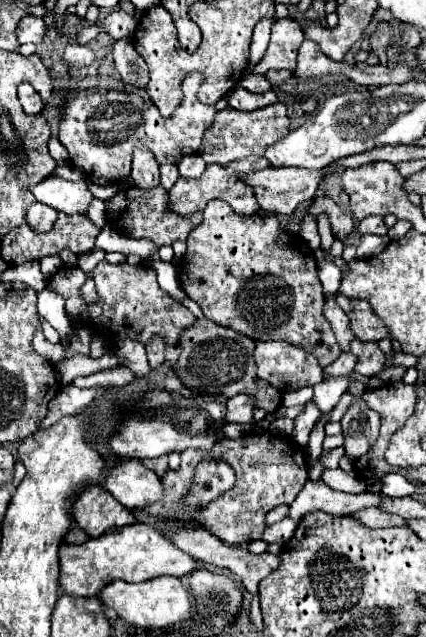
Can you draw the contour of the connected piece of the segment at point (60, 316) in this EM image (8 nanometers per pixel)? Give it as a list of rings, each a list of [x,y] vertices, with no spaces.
[[[54,290],[38,292],[38,312],[58,330],[62,340],[70,340],[74,330],[72,330],[70,320],[64,312],[64,302],[66,300],[60,294],[56,294]]]

